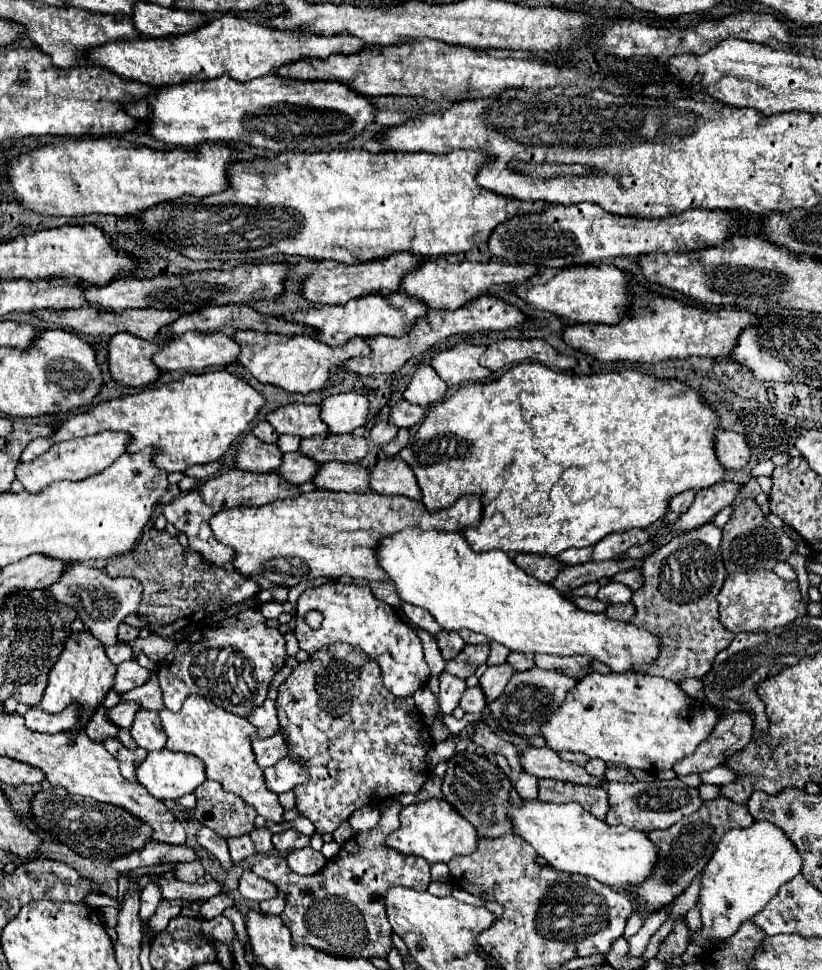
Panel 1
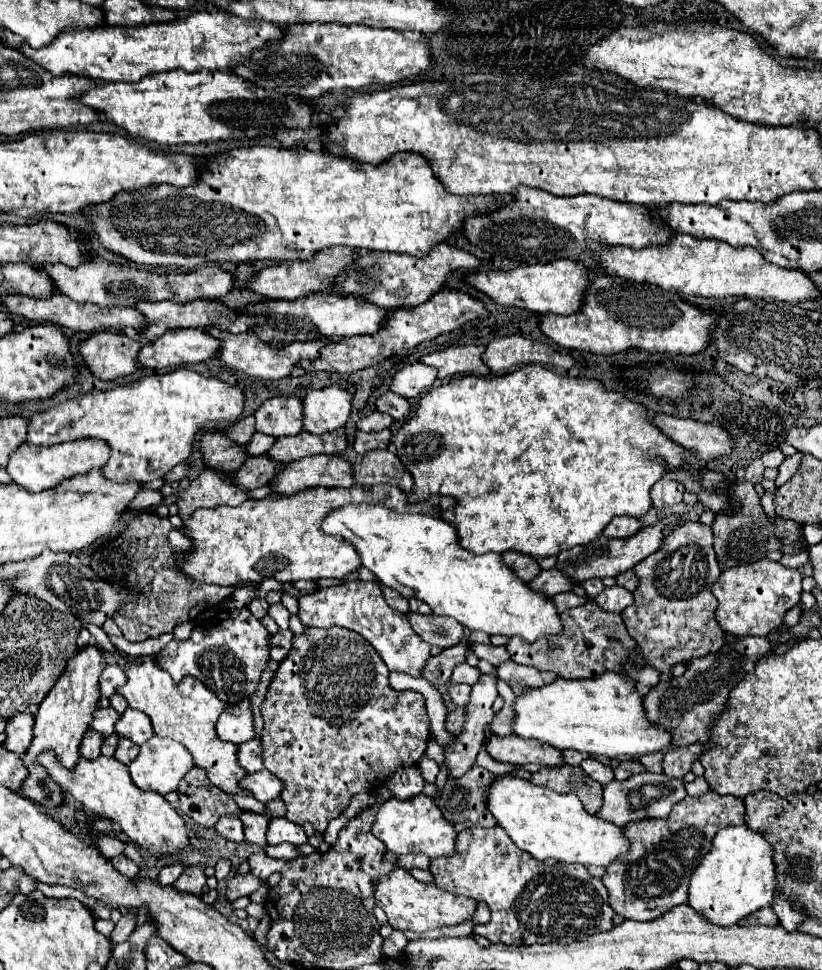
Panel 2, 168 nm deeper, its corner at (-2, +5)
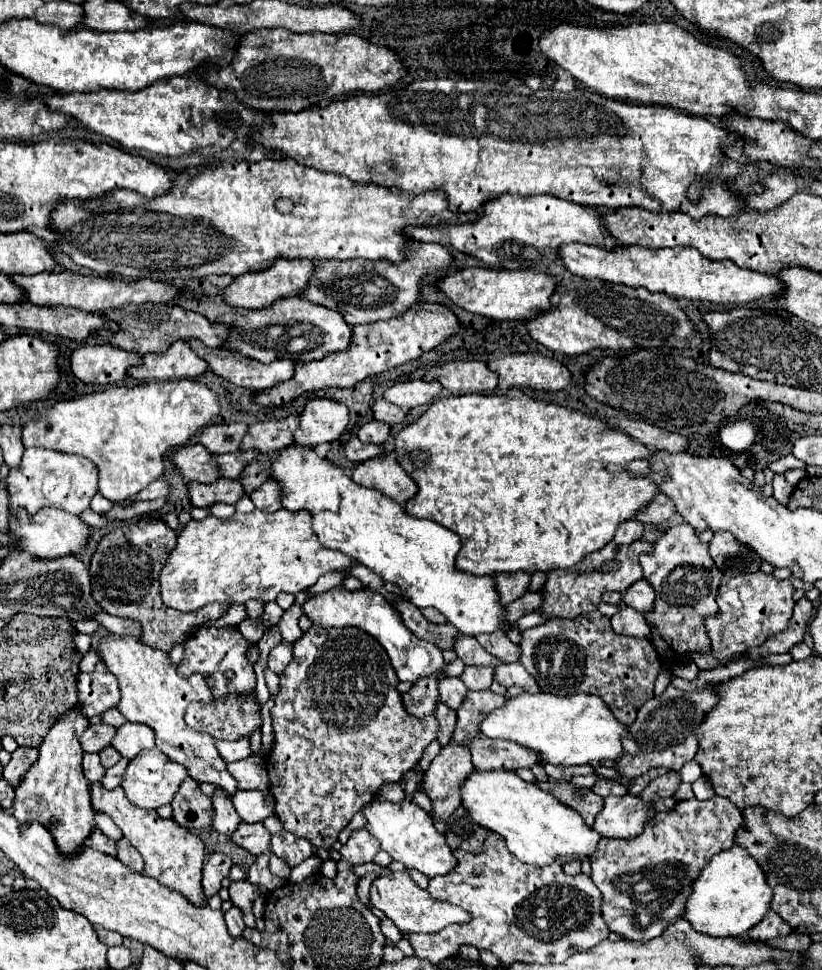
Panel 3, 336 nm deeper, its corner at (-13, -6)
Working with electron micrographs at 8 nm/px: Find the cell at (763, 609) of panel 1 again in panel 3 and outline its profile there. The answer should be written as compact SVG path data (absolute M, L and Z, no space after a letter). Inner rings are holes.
M746 573L728 579L720 585L718 605L720 613L706 619L706 629L712 639L712 655L716 659L728 659L734 653L746 653L752 647L760 647L770 637L782 633L788 627L794 609L794 587L790 579L776 579L774 575Z

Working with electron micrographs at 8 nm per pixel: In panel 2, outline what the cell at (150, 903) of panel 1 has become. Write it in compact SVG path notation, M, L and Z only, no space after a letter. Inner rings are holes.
M127 912L119 922L117 922L117 926L115 926L115 930L111 932L111 936L109 936L109 940L113 942L113 944L121 944L121 942L125 942L129 936L131 936L131 932L135 930L135 914L133 912Z

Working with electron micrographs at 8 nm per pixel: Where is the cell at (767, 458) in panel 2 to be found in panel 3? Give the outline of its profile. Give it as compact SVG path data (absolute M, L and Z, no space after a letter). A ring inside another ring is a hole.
M774 475L774 499L782 505L788 505L790 501L790 495L792 495L792 485L786 483L784 475Z

